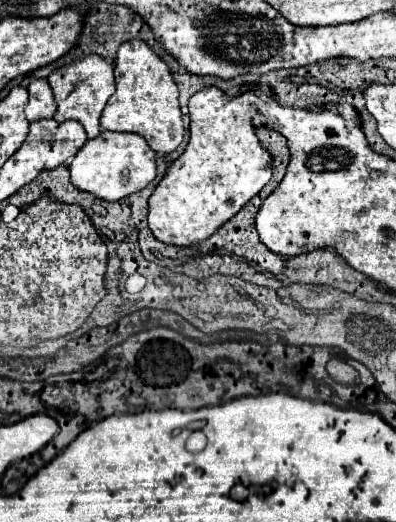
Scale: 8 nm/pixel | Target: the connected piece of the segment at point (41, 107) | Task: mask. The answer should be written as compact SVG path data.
M34 79L28 85L28 93L30 93L30 103L26 107L28 121L32 123L38 119L52 119L56 113L56 103L54 103L54 95L52 95L48 81L46 79Z

